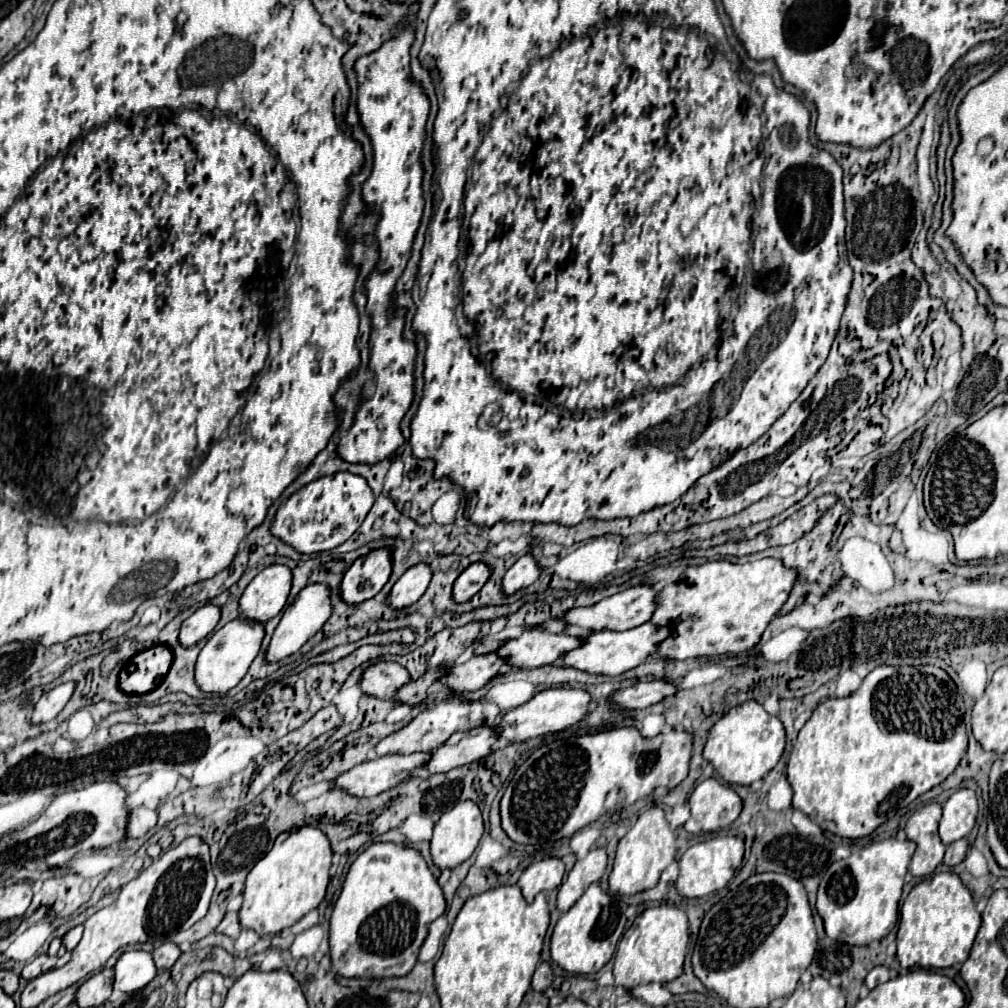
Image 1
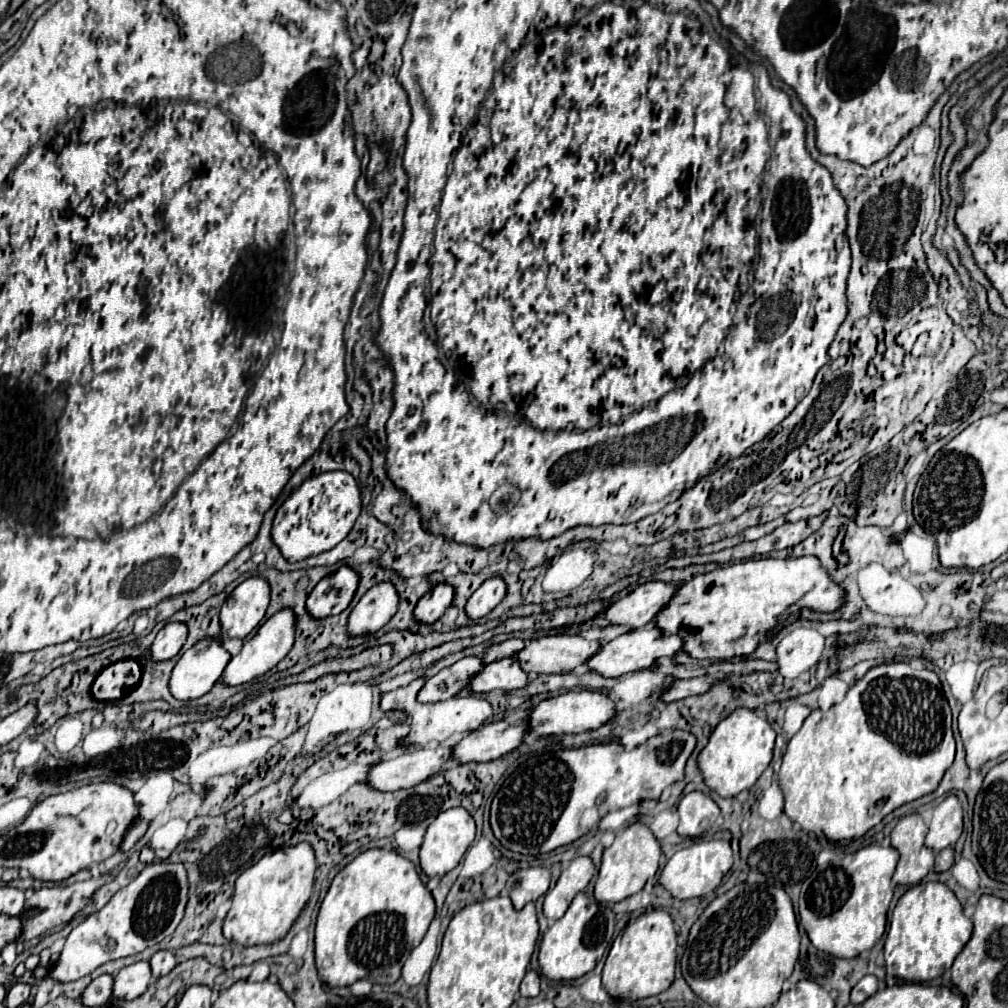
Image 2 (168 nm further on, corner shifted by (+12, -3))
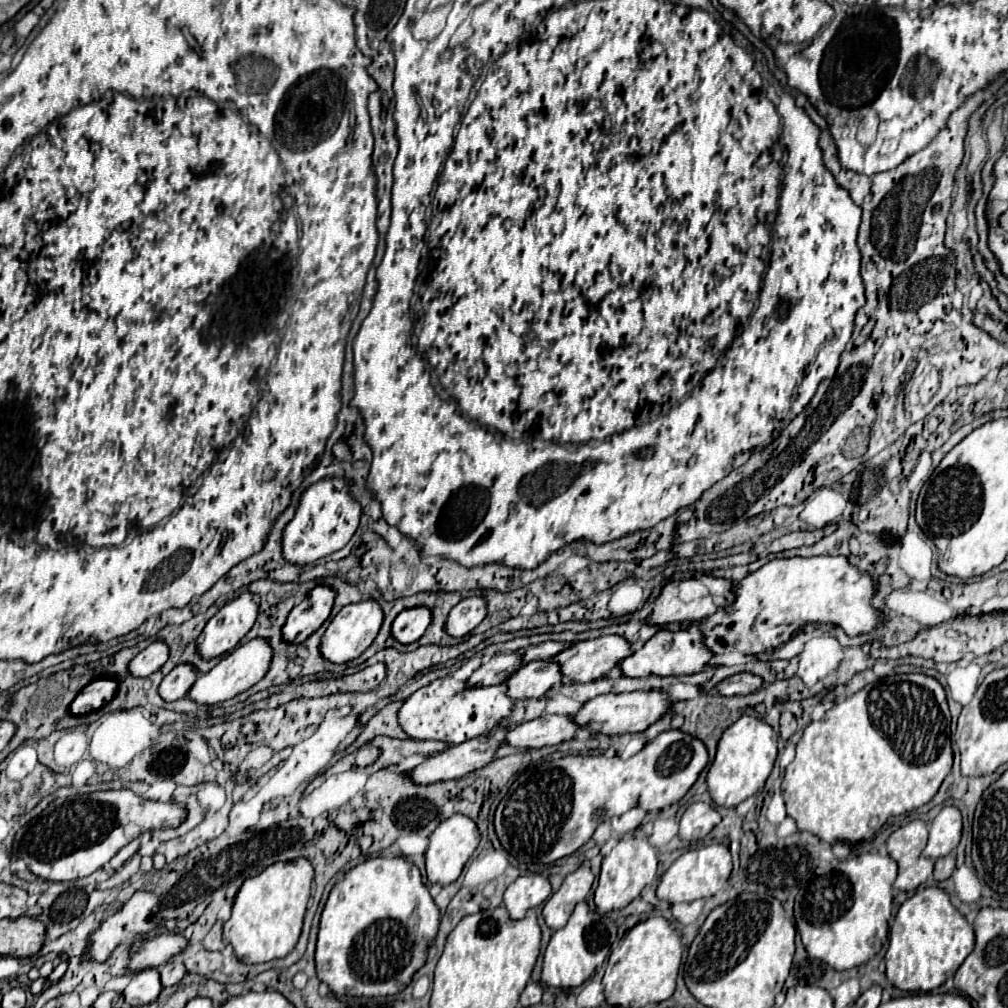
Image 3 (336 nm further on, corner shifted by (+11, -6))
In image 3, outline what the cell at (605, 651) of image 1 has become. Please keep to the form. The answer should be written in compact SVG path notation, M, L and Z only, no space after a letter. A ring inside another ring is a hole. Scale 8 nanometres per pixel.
M687 627L679 631L659 629L641 649L633 651L625 659L621 659L619 669L625 677L647 677L647 675L691 675L699 673L707 667L711 653L701 643L701 631L697 627Z

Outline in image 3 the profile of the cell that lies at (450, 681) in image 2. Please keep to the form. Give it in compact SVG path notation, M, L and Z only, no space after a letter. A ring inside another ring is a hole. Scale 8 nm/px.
M497 653L491 659L485 659L481 667L477 667L467 679L467 687L489 687L503 683L517 667L521 667L519 657L521 657L519 653L511 653L511 655Z

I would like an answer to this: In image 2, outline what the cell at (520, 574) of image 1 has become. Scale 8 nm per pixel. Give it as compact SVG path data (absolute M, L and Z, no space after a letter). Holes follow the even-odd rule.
M500 576L486 580L466 602L466 616L470 620L480 620L492 608L496 608L506 596L506 584Z

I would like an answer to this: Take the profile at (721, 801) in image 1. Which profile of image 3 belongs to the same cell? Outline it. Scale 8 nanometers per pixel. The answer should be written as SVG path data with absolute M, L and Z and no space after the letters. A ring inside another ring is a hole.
M697 801L689 805L681 817L679 839L683 841L703 839L719 821L721 821L721 815L711 805Z

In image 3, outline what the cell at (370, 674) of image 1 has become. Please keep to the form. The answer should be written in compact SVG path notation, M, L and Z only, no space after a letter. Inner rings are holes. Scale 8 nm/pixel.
M441 677L407 697L397 715L399 725L407 735L415 739L435 739L453 745L489 733L503 717L511 713L511 707L513 701L505 695L505 685L467 689L463 681Z

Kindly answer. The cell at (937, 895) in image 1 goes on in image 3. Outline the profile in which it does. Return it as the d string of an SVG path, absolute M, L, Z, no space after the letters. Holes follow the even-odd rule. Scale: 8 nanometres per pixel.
M927 887L909 897L897 911L885 953L887 979L893 987L911 993L937 989L947 977L955 975L965 957L973 951L975 933L967 919L951 905L949 895L939 887Z

